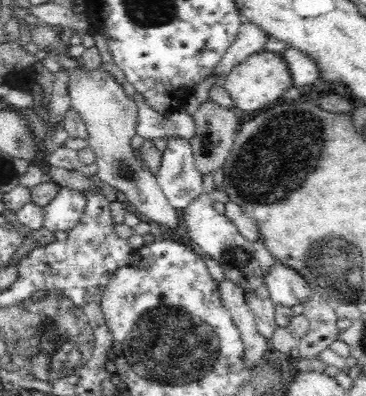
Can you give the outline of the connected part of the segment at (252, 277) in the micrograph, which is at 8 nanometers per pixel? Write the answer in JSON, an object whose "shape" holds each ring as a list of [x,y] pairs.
{"shape":[[[216,188],[210,193],[202,192],[186,208],[182,209],[182,224],[186,226],[188,238],[192,249],[201,256],[213,258],[234,284],[242,287],[246,293],[255,291],[258,286],[265,283],[264,275],[260,269],[260,263],[254,255],[252,243],[236,229],[236,225],[224,214],[218,213],[213,203],[215,201],[228,202],[229,197],[223,190]]]}

